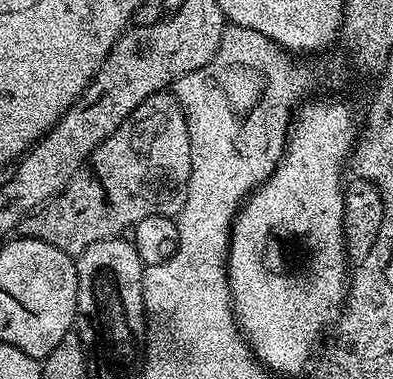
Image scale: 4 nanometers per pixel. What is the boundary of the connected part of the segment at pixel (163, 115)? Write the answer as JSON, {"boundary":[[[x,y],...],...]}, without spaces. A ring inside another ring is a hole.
{"boundary":[[[172,91],[157,92],[148,96],[106,140],[87,158],[87,162],[71,178],[68,186],[41,208],[21,219],[21,236],[30,236],[39,242],[51,242],[68,256],[76,258],[103,238],[115,238],[128,233],[148,216],[176,217],[187,198],[187,182],[191,178],[191,138],[187,118],[181,103]]]}

